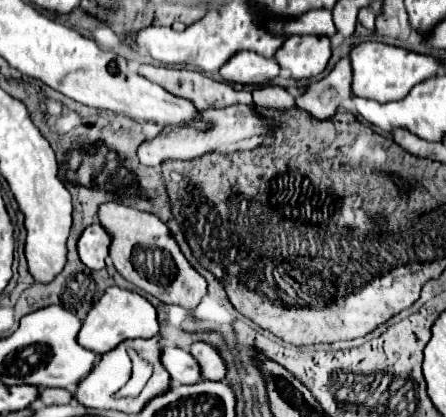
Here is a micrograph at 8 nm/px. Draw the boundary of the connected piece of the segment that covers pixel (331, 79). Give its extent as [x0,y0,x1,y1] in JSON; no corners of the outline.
[297,58,353,120]

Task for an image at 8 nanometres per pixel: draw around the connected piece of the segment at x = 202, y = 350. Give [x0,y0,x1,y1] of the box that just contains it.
[189,342,225,380]

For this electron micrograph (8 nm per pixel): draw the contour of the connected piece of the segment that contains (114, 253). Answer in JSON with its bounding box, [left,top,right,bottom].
[97,202,207,310]

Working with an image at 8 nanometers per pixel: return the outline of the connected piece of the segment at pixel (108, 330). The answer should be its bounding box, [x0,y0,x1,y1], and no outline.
[77,286,159,354]

